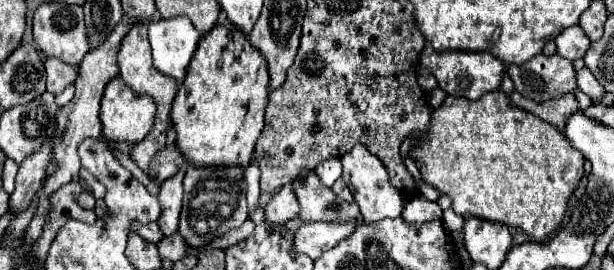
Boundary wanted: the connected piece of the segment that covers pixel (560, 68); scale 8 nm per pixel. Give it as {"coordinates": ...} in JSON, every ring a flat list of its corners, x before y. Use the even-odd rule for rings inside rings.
{"coordinates":[[534,56,522,66,508,66,514,88,534,102,548,102,576,92,576,68,570,60,554,56]]}

